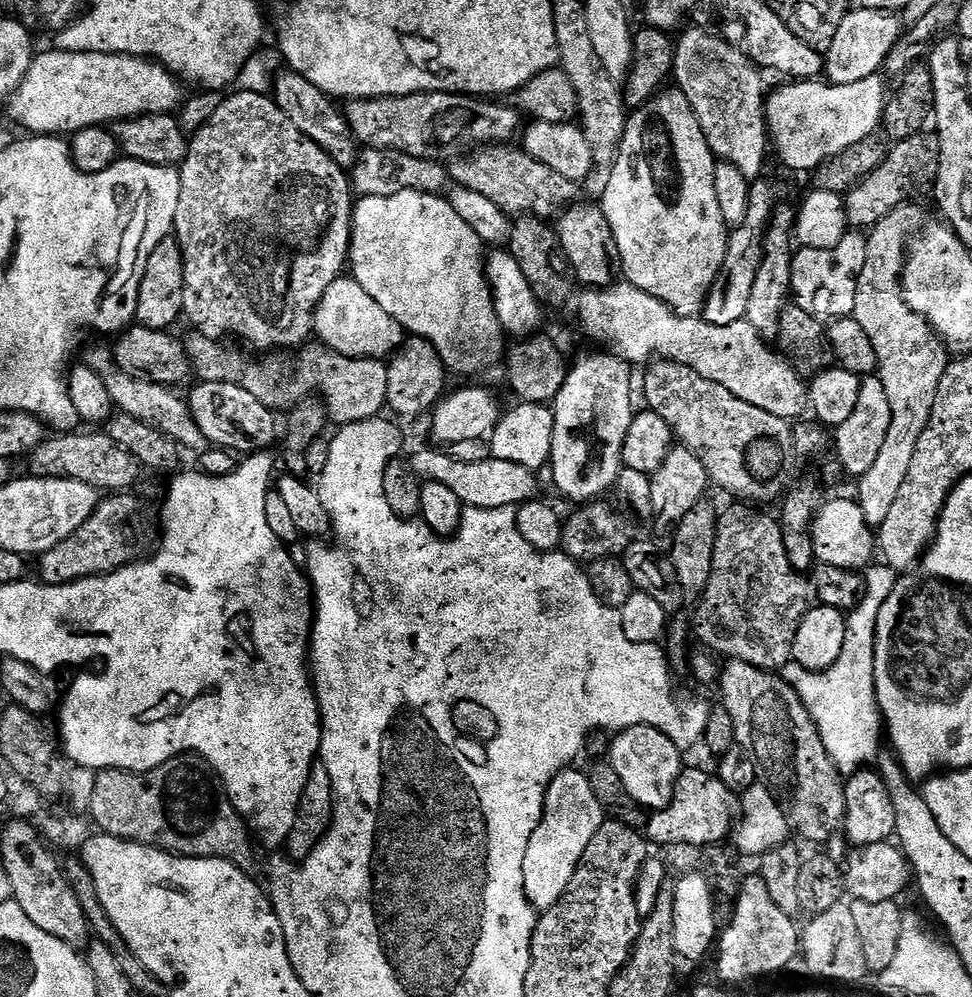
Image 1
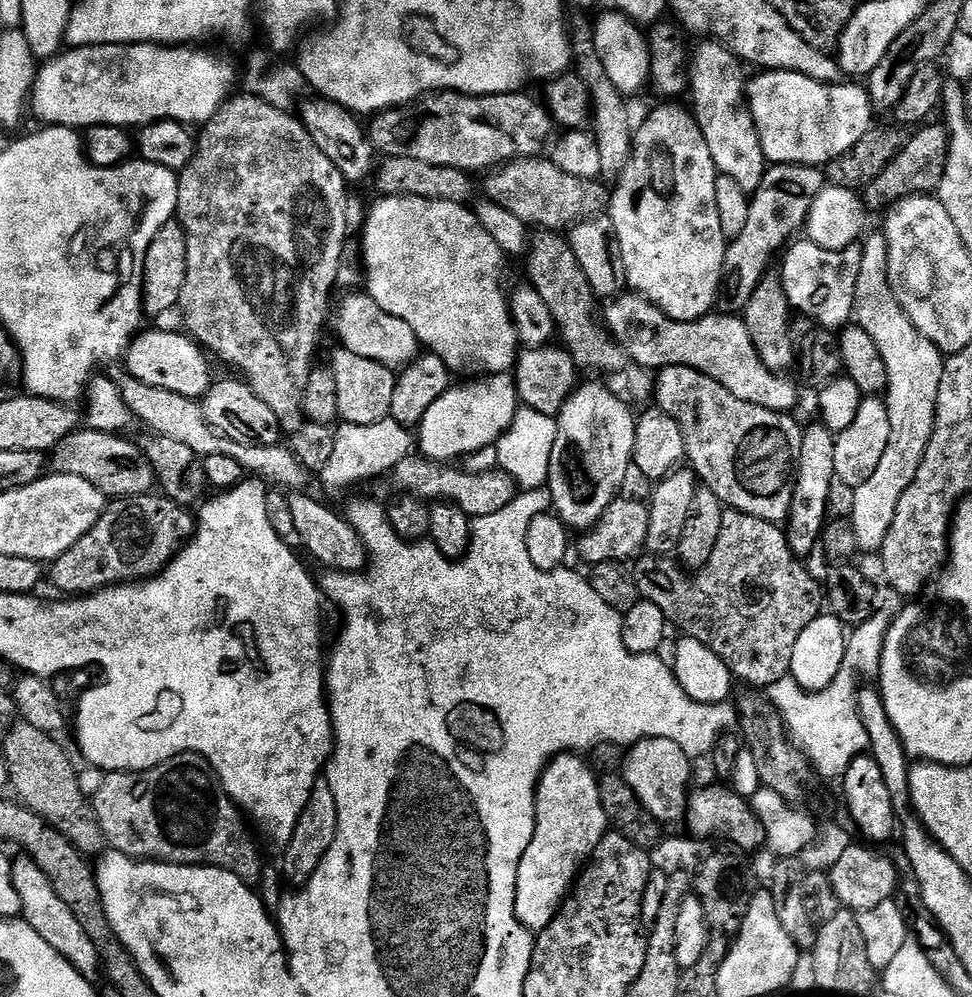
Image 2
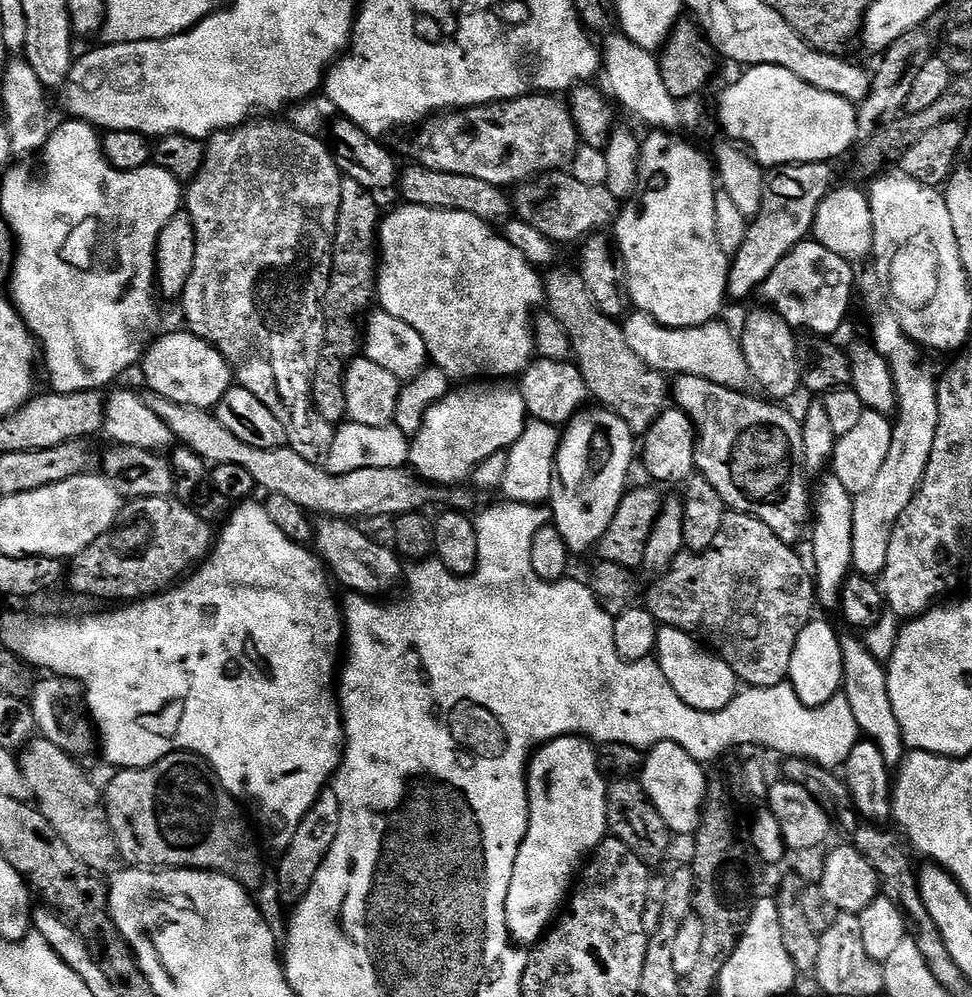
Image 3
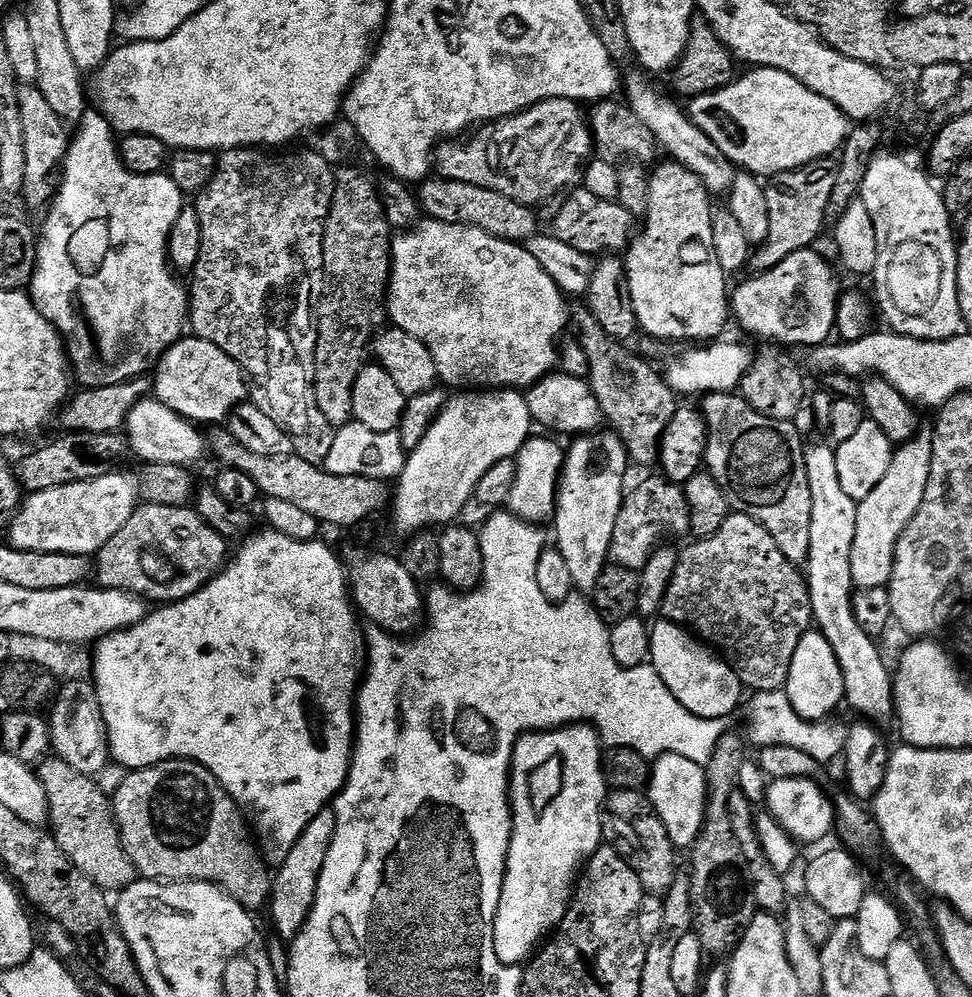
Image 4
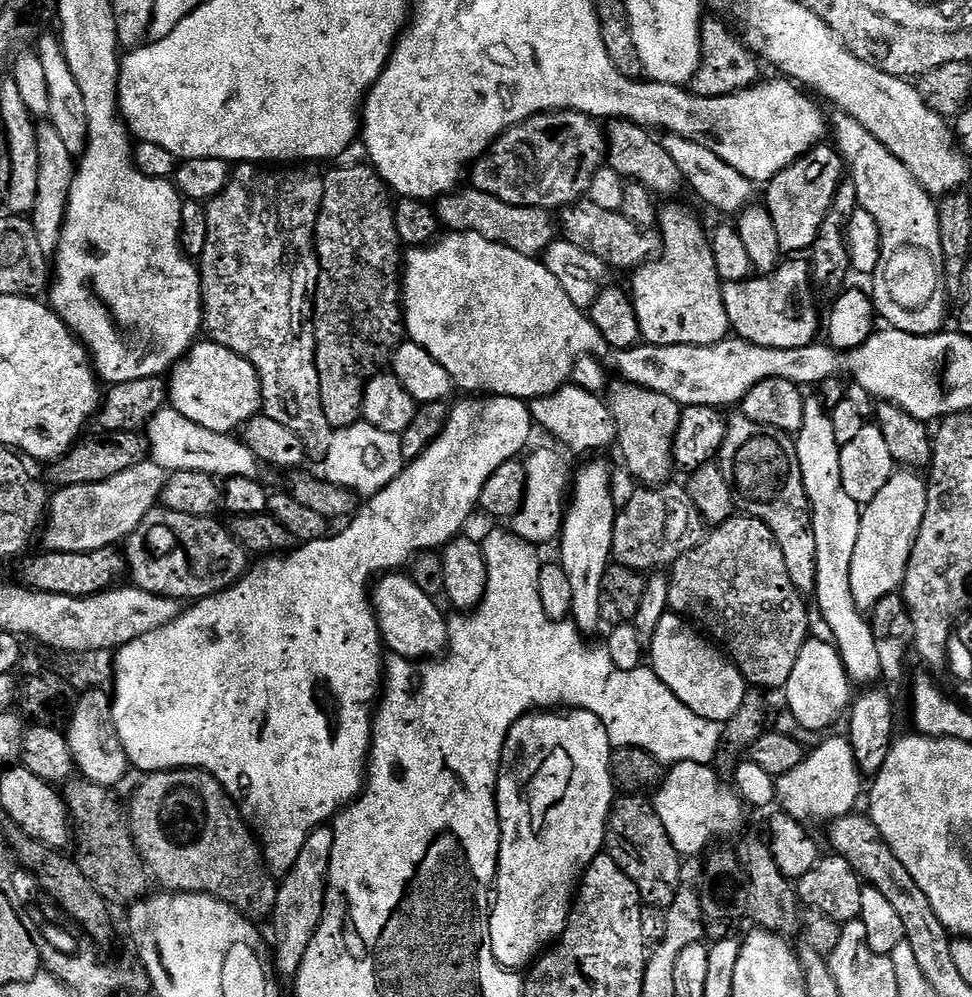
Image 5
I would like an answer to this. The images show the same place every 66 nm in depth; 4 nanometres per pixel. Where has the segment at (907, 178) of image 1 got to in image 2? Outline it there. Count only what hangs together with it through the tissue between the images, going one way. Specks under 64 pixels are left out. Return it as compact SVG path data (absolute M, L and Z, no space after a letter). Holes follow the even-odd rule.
M928 122L911 133L904 148L892 162L886 166L878 178L874 178L862 192L862 200L869 209L887 209L898 200L907 196L927 196L935 193L942 182L942 174L946 168L948 153L948 130L940 122ZM936 123L936 124L934 124ZM872 207L872 208L871 208Z

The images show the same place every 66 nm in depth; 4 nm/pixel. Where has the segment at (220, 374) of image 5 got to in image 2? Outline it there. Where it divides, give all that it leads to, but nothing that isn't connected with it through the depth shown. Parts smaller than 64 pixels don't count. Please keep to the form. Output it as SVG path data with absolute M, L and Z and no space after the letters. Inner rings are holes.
M141 331L127 350L126 370L138 378L138 382L146 382L146 386L158 386L191 400L200 400L214 383L212 368L208 365L209 357L191 336L180 332Z

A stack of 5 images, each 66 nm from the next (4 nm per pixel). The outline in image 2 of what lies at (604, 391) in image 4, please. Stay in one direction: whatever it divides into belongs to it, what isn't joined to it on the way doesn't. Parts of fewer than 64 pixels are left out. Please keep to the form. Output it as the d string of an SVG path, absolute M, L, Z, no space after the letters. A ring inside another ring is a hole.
M537 231L528 245L527 260L527 283L531 284L534 290L538 290L538 298L546 302L556 323L559 339L564 339L563 347L572 355L577 369L584 371L585 368L588 372L601 372L608 376L604 378L609 390L623 404L647 405L654 396L653 373L635 364L602 323L598 315L598 298L592 293L590 282L586 282L586 274L582 274L582 266L578 266L578 258L574 258L574 250L567 239L554 232Z

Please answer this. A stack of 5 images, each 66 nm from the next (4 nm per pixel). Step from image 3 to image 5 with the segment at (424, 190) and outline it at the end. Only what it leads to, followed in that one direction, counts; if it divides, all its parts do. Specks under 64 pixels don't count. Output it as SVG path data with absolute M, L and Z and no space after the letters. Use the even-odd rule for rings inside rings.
M464 186L441 196L435 201L434 207L436 217L448 232L482 234L482 238L490 238L490 242L498 242L510 250L518 250L518 254L543 257L558 236L558 224L549 209L510 206L510 202L502 202L502 198L494 198L494 194L479 192L471 186Z

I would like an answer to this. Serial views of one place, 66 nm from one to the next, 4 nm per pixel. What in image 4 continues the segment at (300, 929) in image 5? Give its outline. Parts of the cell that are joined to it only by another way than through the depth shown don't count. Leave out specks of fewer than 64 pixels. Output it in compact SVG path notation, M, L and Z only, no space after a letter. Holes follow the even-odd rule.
M331 807L323 808L302 830L302 838L294 842L294 850L286 856L286 862L280 864L272 878L272 924L276 932L285 942L296 939L296 935L302 930L302 926L308 921L310 910L314 906L314 898L318 894L318 880L322 874L322 868L326 866L326 858L330 854L330 846L334 842L336 833L336 813Z

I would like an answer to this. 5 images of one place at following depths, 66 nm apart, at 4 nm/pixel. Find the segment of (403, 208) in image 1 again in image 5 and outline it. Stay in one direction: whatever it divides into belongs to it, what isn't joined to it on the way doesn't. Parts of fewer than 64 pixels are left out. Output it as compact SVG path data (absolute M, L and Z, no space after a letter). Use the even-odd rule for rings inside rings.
M448 232L425 247L408 248L402 260L402 303L407 339L426 349L450 374L453 385L465 388L468 394L512 396L531 402L569 383L578 358L609 351L585 309L570 300L543 262L490 242L482 234Z

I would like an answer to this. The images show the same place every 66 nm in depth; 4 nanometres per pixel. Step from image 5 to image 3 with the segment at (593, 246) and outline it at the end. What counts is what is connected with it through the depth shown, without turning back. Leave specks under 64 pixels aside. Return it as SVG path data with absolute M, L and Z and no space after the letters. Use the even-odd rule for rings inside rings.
M564 170L537 176L534 180L525 180L515 192L515 215L560 246L576 246L589 236L611 229L622 207L621 201L616 200L614 194L610 194L610 190L603 184L586 186L586 182L578 182L578 178Z

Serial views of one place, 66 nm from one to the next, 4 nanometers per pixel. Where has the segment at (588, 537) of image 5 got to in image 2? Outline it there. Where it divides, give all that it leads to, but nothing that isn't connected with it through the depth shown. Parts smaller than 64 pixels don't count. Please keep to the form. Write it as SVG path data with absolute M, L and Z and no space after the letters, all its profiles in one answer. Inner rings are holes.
M604 382L581 383L562 406L556 417L554 454L550 454L546 491L552 495L552 508L565 528L592 528L610 502L621 495L620 487L628 476L628 468L630 472L633 467L637 417L632 412Z

